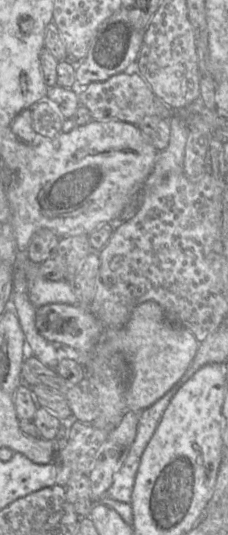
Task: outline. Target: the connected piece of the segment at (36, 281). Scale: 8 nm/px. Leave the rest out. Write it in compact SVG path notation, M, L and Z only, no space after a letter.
M17 251L17 267L25 272L29 299L35 309L52 303L77 304L77 298L70 281L51 281L40 273L39 264L32 262L26 251Z

